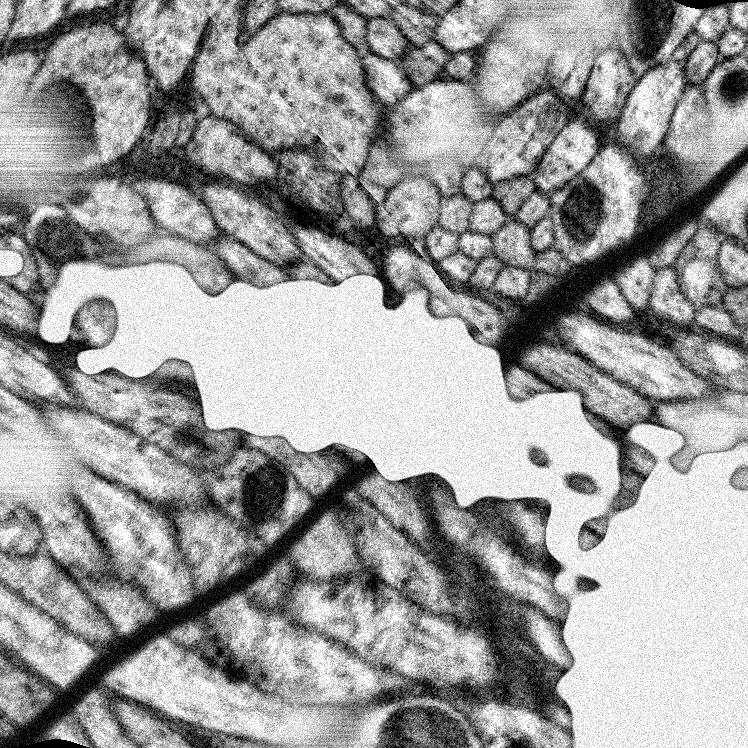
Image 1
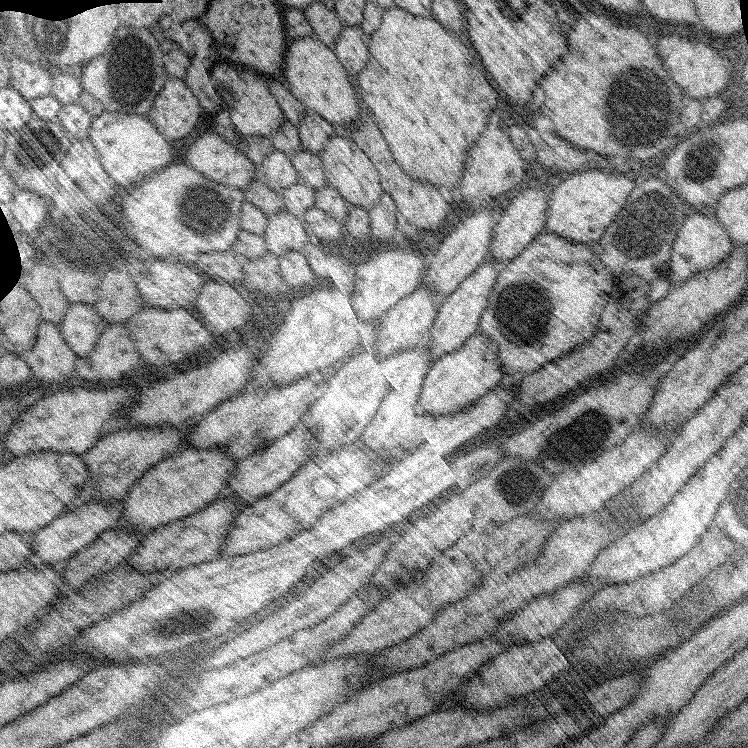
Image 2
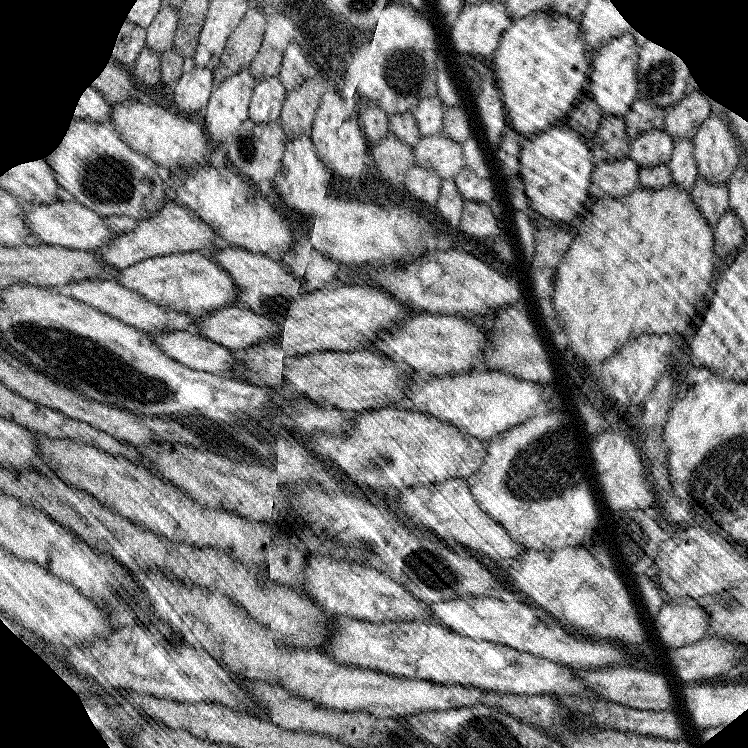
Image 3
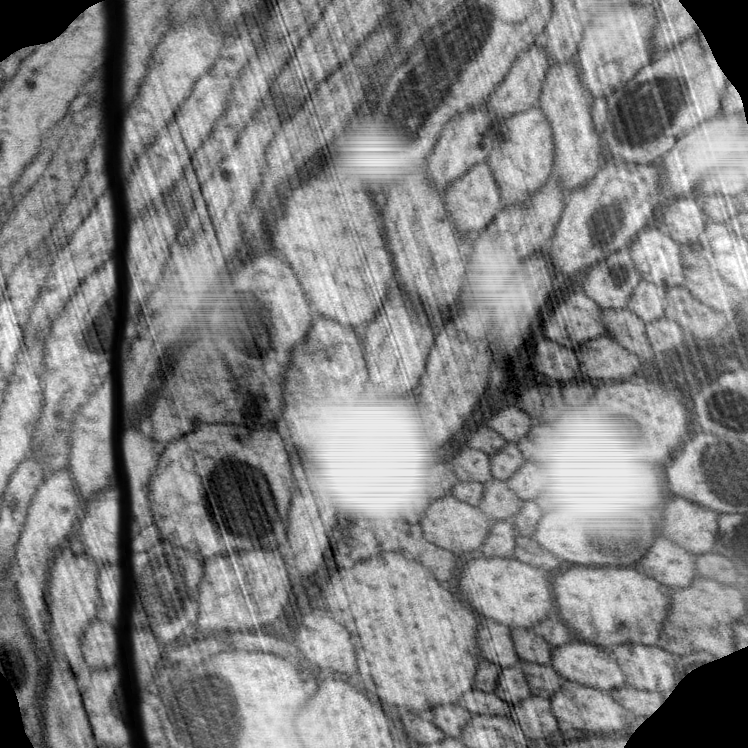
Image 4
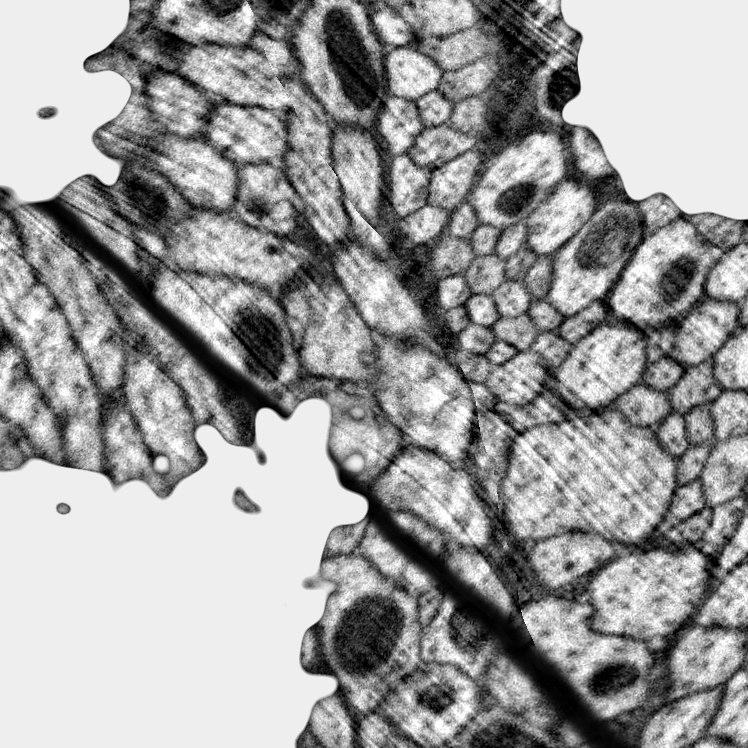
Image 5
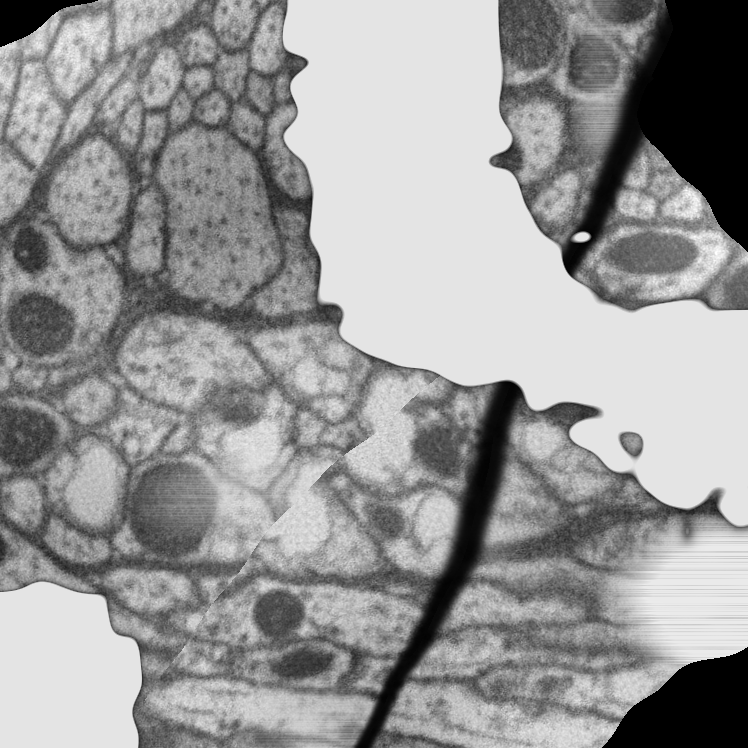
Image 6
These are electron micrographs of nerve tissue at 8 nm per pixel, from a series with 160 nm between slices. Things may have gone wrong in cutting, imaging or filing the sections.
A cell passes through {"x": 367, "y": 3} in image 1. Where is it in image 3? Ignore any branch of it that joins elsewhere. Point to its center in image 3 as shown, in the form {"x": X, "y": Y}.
{"x": 683, "y": 167}

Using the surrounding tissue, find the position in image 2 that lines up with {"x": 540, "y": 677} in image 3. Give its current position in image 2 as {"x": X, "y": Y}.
{"x": 729, "y": 415}

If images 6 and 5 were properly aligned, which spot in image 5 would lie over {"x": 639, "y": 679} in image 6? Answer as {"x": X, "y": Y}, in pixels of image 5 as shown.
{"x": 7, "y": 238}

